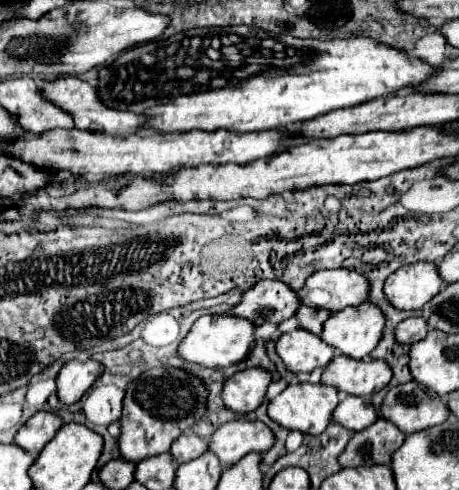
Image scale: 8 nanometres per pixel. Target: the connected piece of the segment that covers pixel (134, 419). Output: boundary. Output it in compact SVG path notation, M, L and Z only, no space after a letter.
M155 367L141 373L129 387L123 401L119 453L125 461L143 461L171 449L171 443L207 415L209 389L205 381L185 369Z

